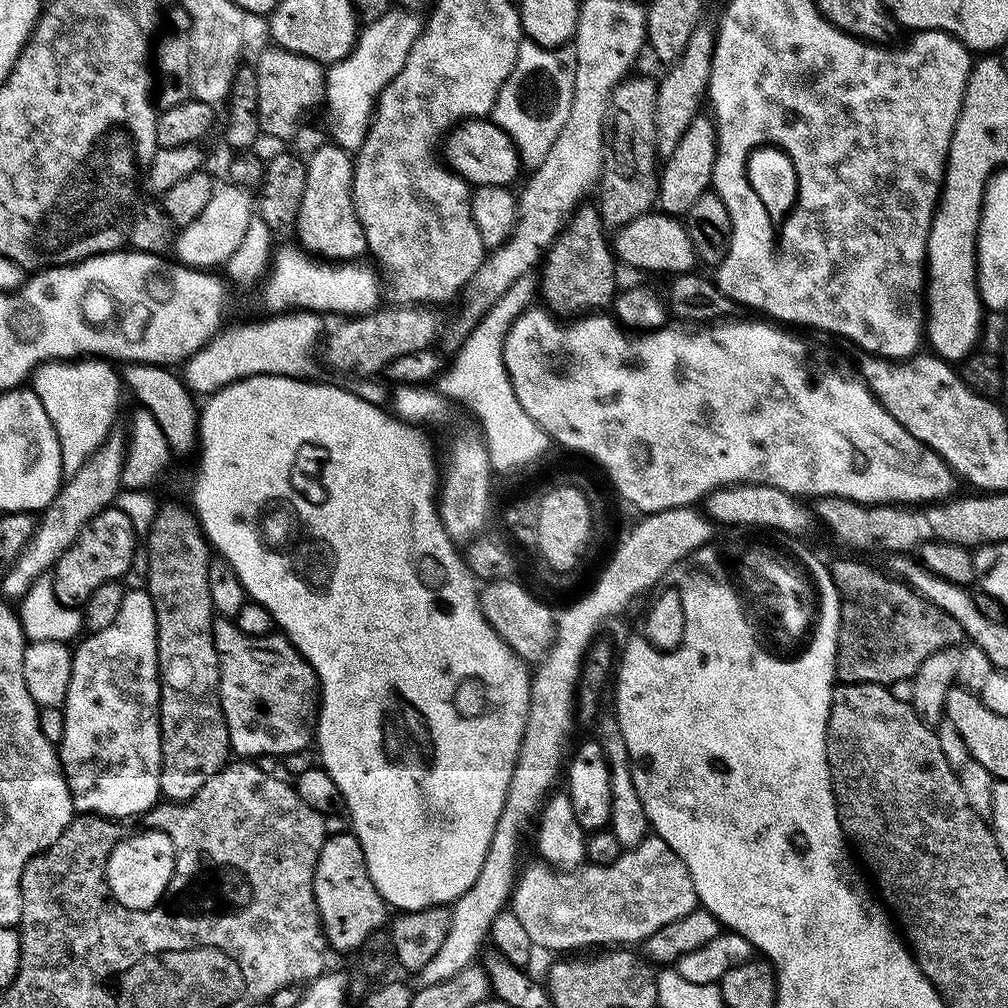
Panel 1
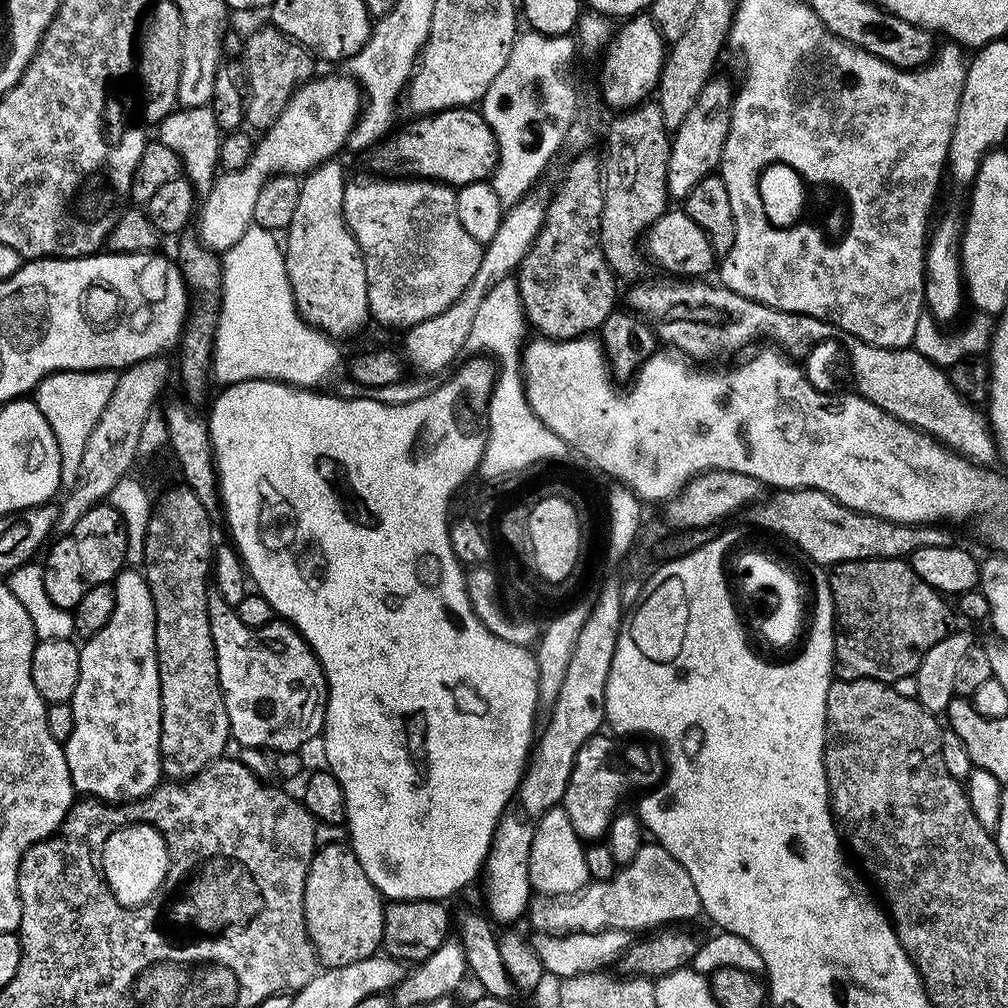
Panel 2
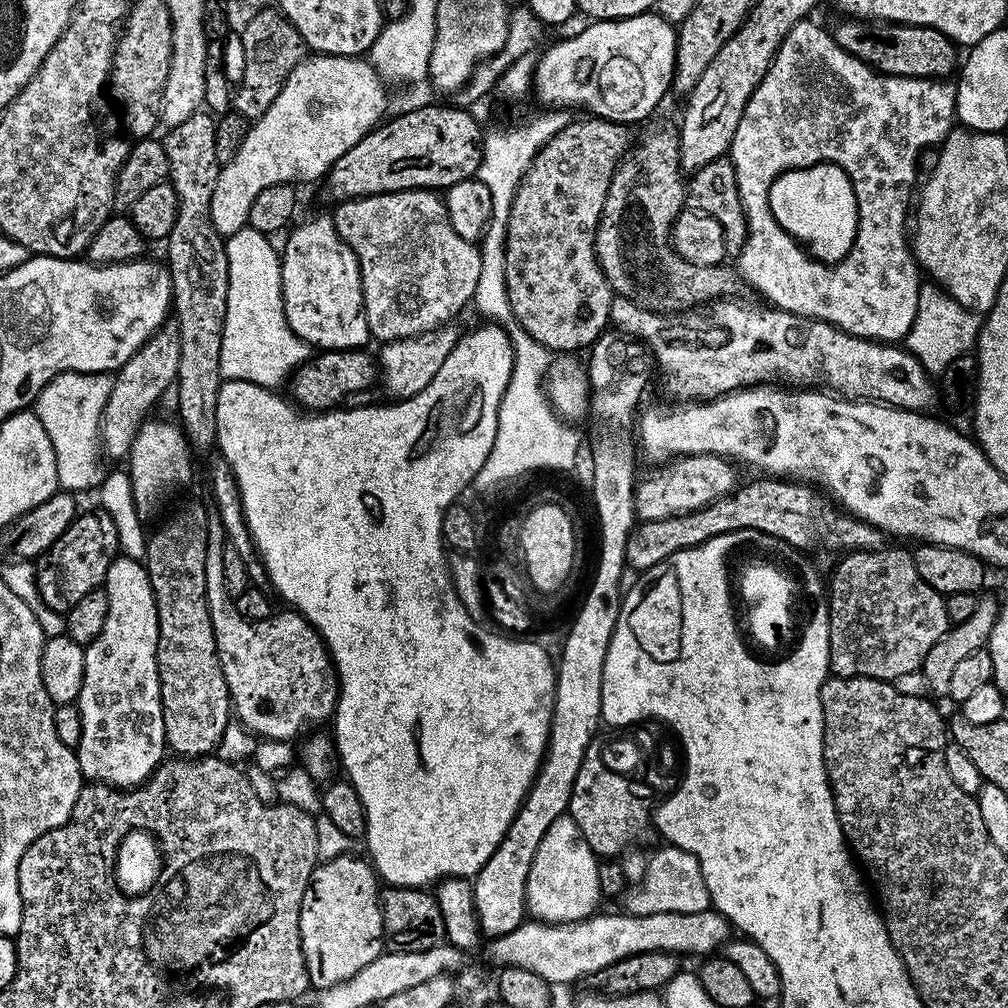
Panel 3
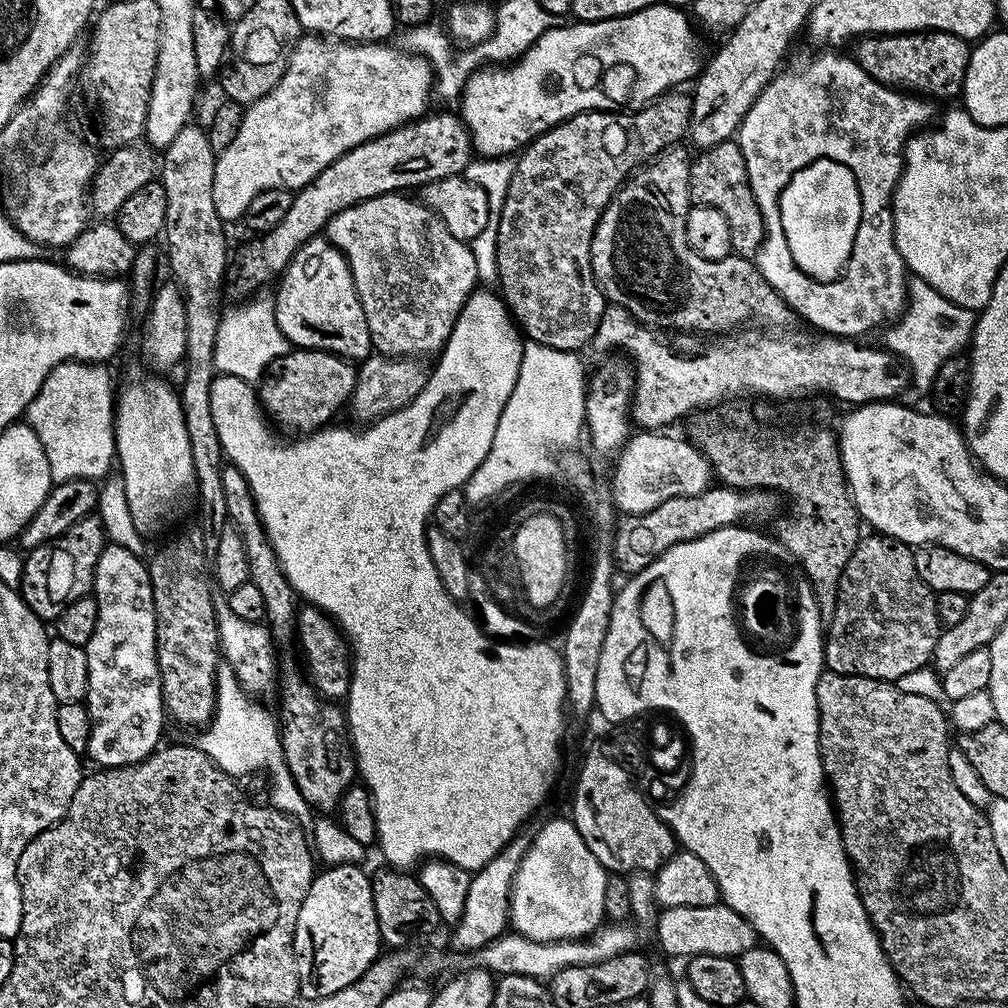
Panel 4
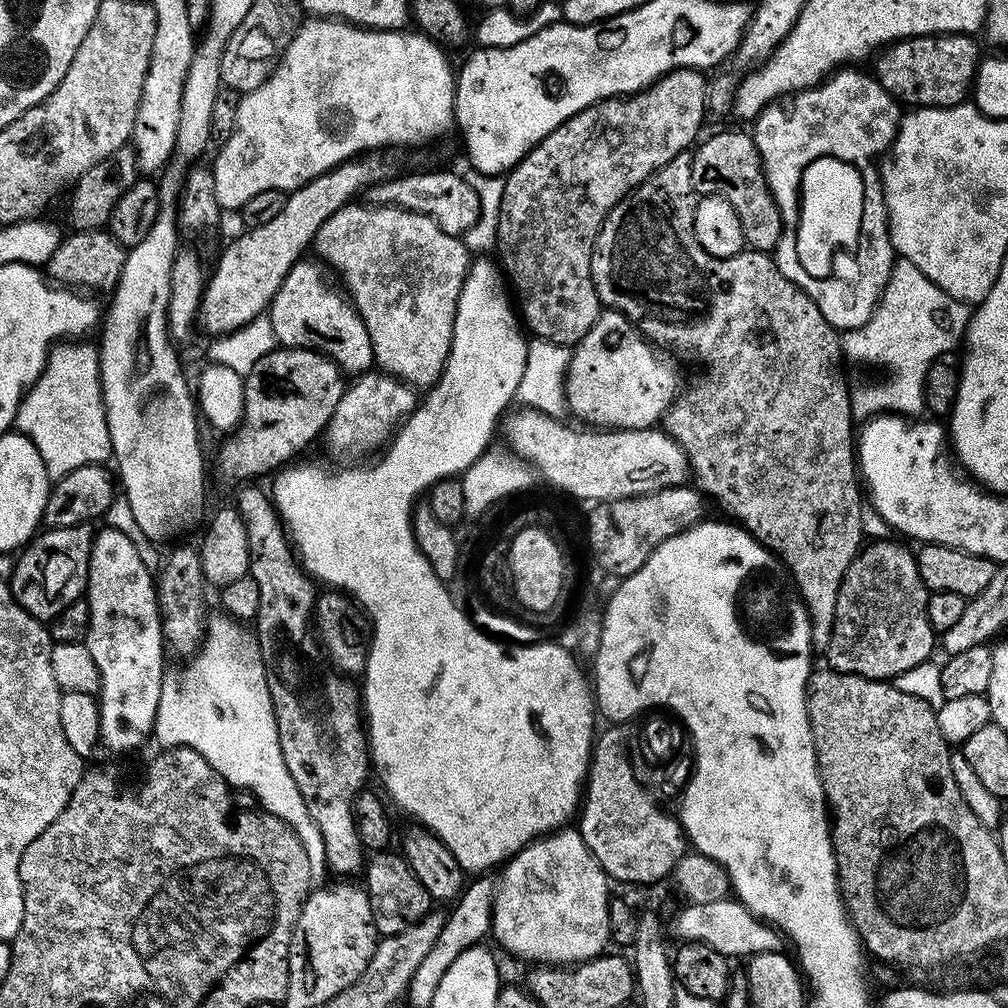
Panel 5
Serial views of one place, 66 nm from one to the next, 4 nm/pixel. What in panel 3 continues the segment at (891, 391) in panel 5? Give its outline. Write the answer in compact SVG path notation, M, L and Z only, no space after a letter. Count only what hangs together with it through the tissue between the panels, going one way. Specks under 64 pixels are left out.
M921 283L918 294L918 314L914 318L914 326L908 331L906 347L908 351L922 362L922 366L930 374L939 374L954 362L954 358L967 356L976 348L976 340L980 336L982 323L981 313L968 312L961 304L941 290L935 283Z

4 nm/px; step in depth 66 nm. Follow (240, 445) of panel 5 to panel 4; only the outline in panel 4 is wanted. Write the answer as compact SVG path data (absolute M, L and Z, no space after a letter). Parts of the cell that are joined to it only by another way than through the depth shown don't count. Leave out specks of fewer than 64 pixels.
M296 348L289 350L284 356L278 357L266 369L258 381L258 395L260 407L264 409L265 417L270 418L271 423L277 429L292 432L288 434L307 434L315 432L333 423L332 415L340 407L347 405L352 398L352 391L356 385L357 365L344 359L343 356L335 356L333 352L323 352L313 348Z

